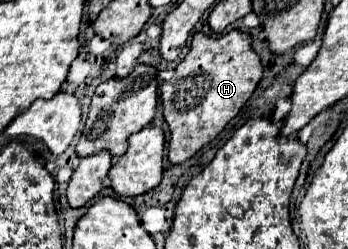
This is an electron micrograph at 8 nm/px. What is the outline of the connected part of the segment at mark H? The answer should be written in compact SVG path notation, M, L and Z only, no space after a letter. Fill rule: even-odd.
M229 30L219 38L193 34L187 56L175 68L175 76L161 84L163 118L169 126L169 162L181 164L209 144L239 114L243 104L255 92L263 68L251 48L251 36L241 30Z

